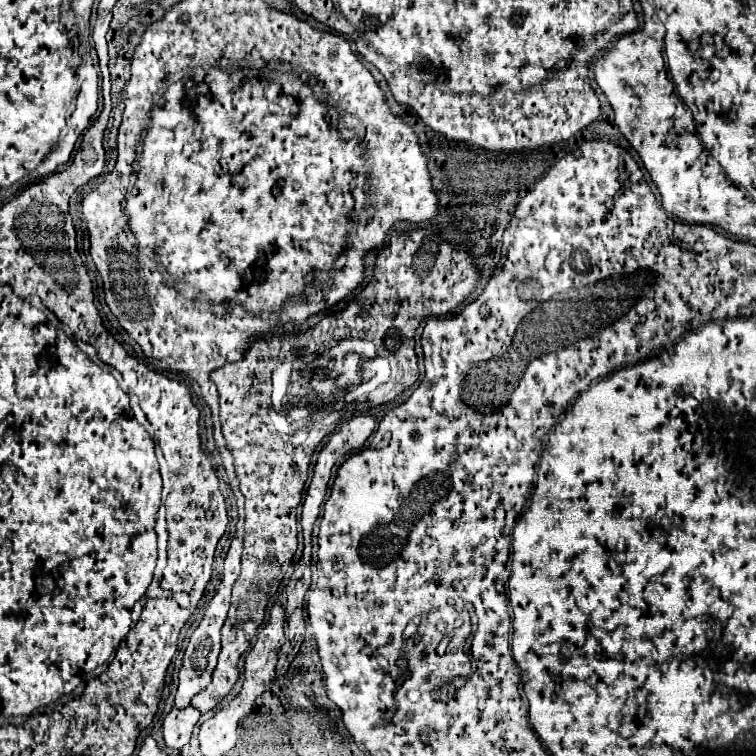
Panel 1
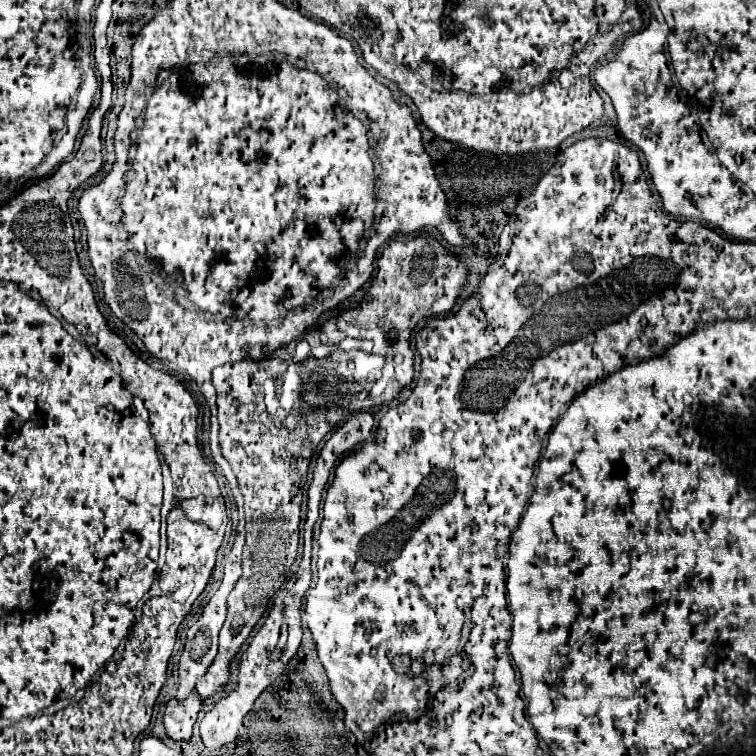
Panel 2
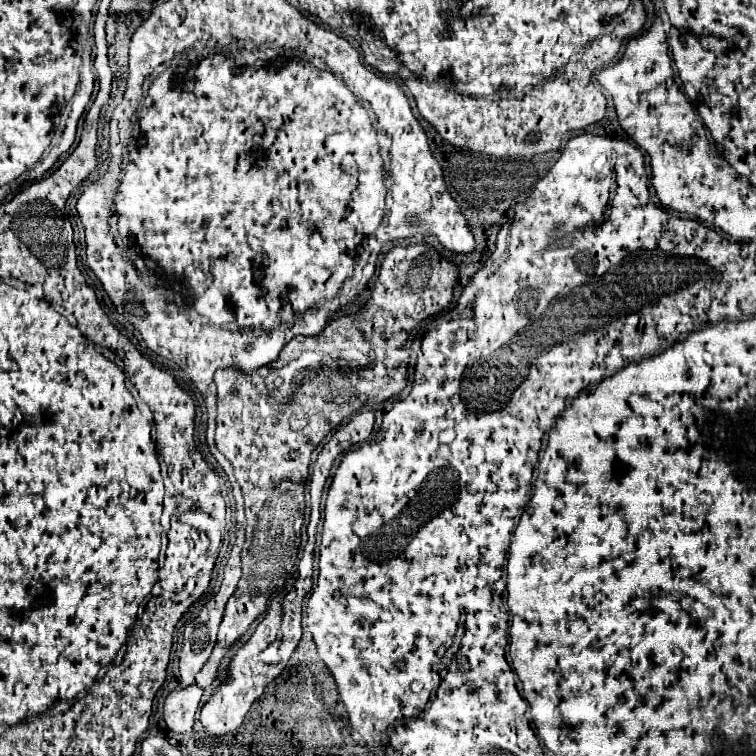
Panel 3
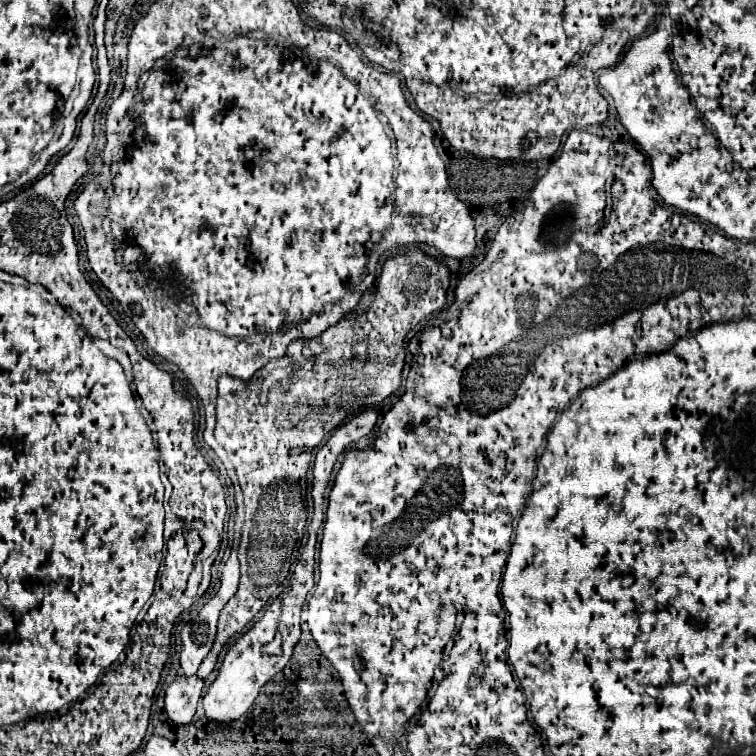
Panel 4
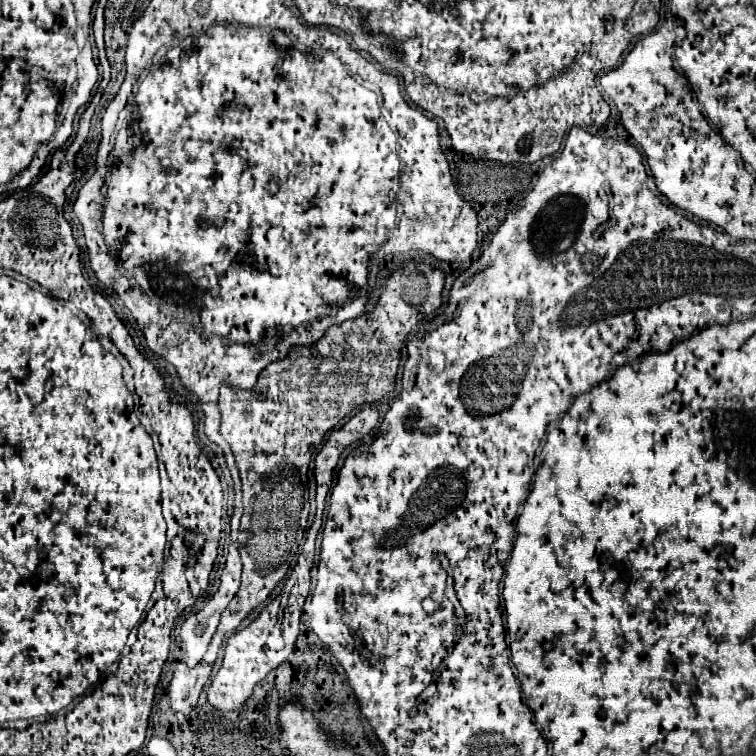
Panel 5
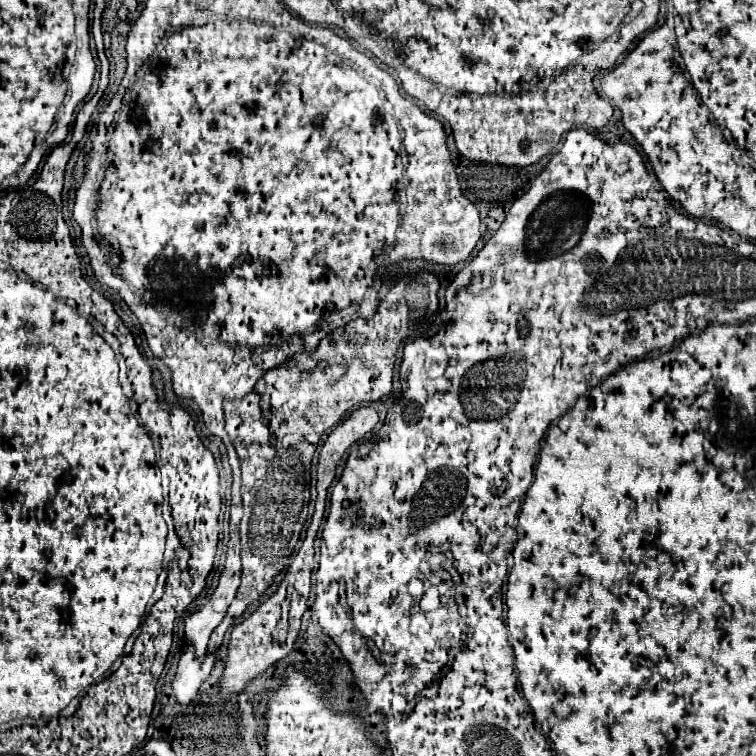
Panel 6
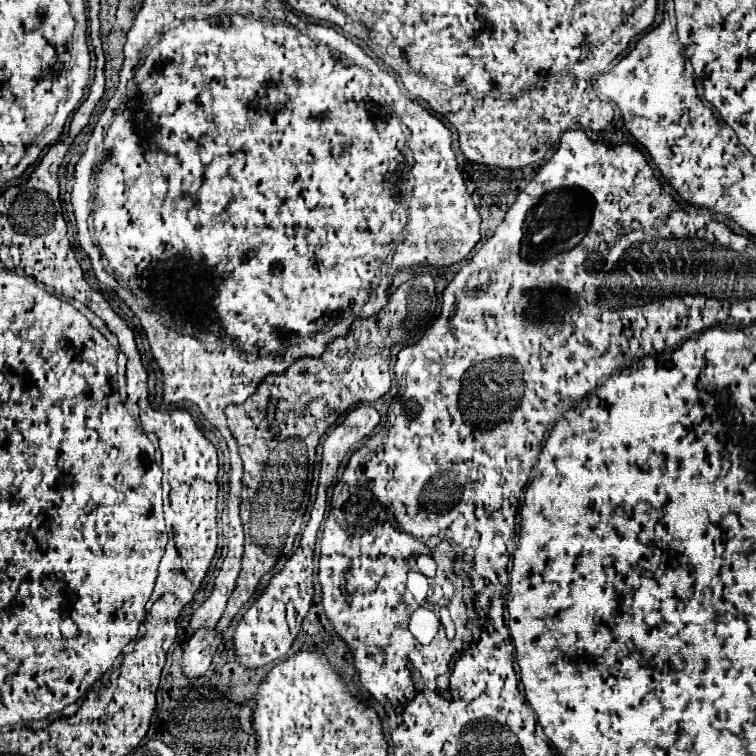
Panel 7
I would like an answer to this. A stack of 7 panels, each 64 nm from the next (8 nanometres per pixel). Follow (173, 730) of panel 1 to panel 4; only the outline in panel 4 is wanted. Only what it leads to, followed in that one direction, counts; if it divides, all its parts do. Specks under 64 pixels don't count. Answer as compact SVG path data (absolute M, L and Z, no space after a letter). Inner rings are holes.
M178 674L178 678L166 688L164 712L174 726L188 726L192 722L196 704L202 698L202 688L204 682L198 676L184 678L182 674Z

